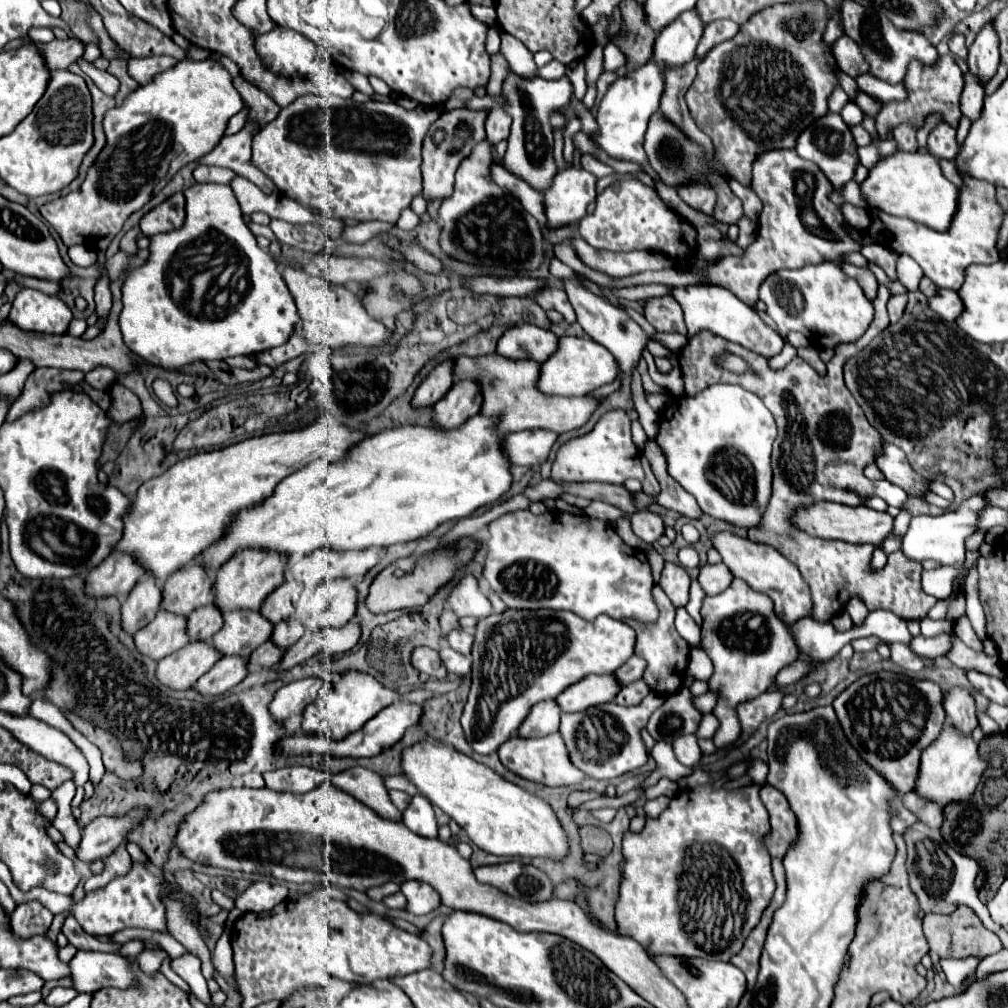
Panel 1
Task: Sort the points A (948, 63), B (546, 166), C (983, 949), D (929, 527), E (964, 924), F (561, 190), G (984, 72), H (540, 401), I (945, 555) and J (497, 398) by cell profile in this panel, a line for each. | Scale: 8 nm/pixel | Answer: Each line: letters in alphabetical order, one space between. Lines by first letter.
A
B
C E
D I
F
G
H J

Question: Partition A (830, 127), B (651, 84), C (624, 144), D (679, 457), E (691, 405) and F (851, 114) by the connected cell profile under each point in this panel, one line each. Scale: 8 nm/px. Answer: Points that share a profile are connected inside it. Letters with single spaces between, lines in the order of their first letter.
A
B C
D E
F

